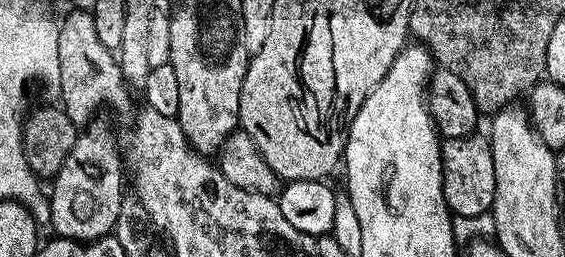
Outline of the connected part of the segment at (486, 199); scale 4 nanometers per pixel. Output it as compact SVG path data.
M474 133L465 135L462 139L444 140L441 145L441 172L445 203L458 220L477 219L484 211L485 214L492 212L495 201L495 161L492 146L484 134Z

